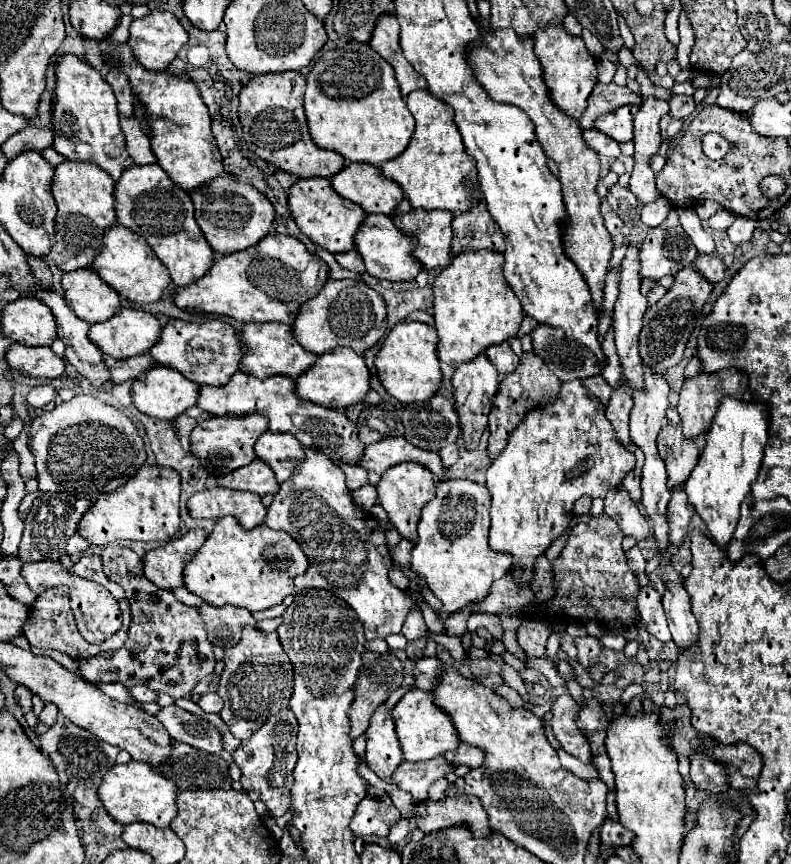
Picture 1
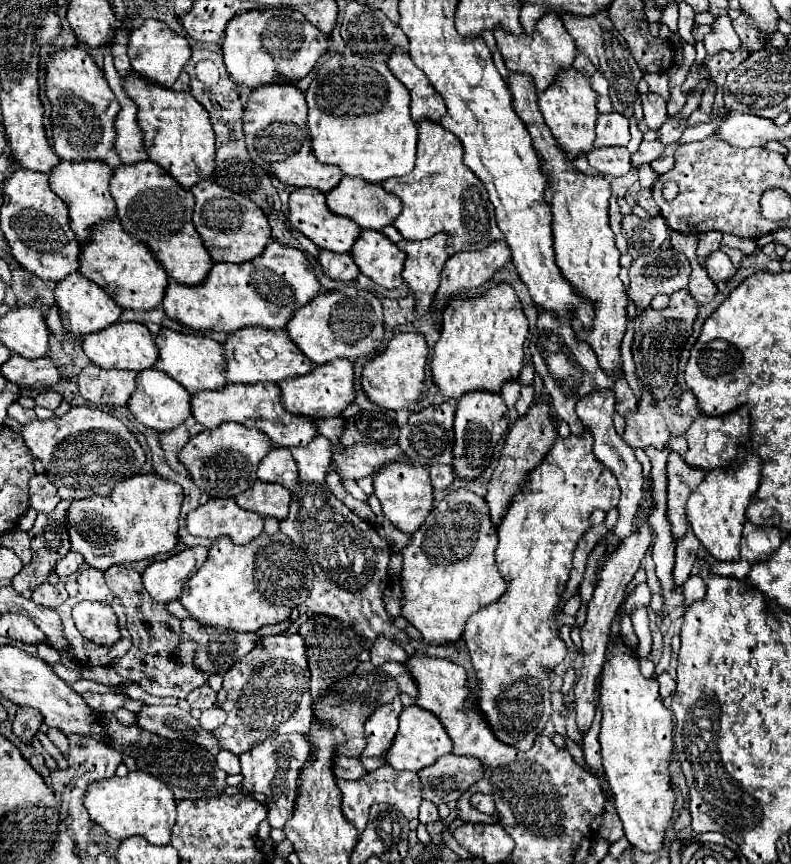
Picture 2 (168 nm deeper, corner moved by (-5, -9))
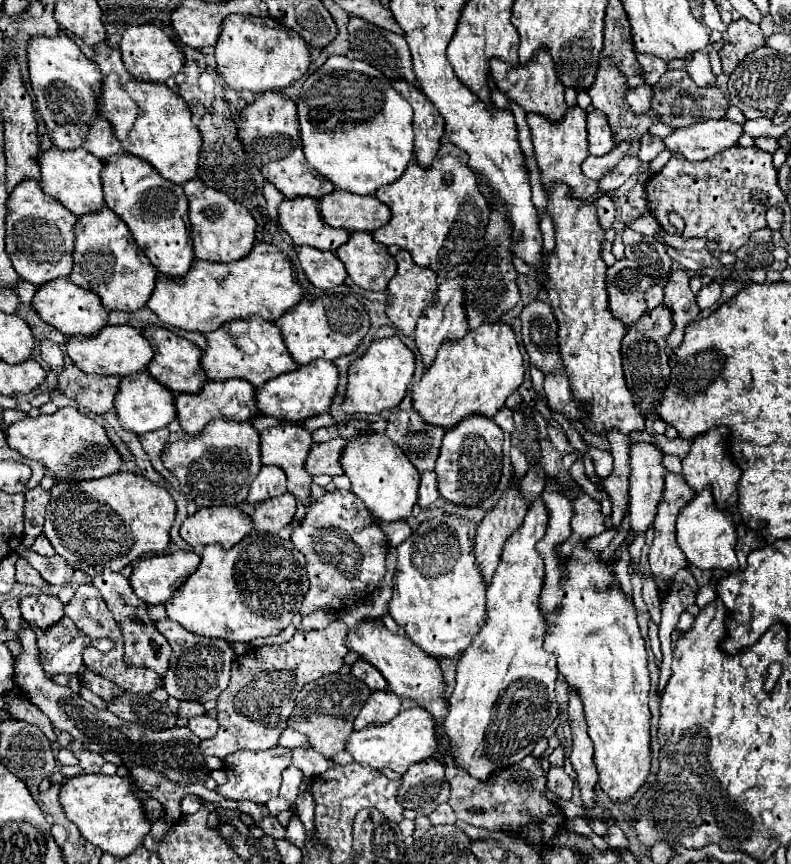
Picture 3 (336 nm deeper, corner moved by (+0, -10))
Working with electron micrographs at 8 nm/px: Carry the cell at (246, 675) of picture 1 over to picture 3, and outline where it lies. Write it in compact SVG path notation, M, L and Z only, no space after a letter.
M336 620L324 630L304 630L298 628L294 638L278 646L250 648L244 656L232 662L232 678L228 688L216 700L218 712L218 732L210 740L200 742L202 756L224 756L236 750L268 750L274 748L278 736L286 730L286 720L292 714L292 704L296 692L308 682L314 682L326 674L338 672L342 658L348 648L344 648L344 636L348 628L344 622Z

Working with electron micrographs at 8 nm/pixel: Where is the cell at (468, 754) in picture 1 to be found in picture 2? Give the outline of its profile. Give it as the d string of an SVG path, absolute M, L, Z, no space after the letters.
M445 755L439 757L435 765L425 767L419 775L425 787L423 799L441 805L457 801L473 783L477 783L483 775L483 765L473 757Z

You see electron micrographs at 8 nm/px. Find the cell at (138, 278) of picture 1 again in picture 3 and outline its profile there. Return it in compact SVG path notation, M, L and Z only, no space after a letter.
M104 206L98 212L80 216L74 226L74 236L76 246L70 280L86 290L96 292L108 310L136 312L144 308L156 282L156 268L136 246L128 226Z

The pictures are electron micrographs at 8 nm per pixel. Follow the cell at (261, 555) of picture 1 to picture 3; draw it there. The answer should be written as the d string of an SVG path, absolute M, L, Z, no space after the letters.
M250 532L230 550L222 550L218 544L206 546L198 570L172 594L172 598L164 606L168 618L182 624L188 632L208 638L220 638L234 644L280 634L292 622L294 614L298 614L306 592L308 574L302 552L298 552L290 540L282 540L280 536Z

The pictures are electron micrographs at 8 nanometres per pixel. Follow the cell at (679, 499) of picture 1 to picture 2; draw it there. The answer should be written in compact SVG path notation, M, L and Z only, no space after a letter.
M687 529L687 533L677 539L677 551L675 551L675 569L673 569L673 577L677 579L677 585L683 585L689 575L691 569L697 561L697 549L699 549L699 541L693 535L691 529Z

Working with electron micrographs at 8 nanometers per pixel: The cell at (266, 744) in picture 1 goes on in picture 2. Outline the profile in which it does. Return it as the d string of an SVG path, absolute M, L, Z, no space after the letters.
M301 733L269 737L265 739L265 743L249 749L245 755L239 757L241 775L243 775L241 787L253 793L263 793L267 797L269 801L267 821L271 823L271 827L283 827L289 815L293 813L293 799L297 793L297 775L299 775L301 763L305 763L307 757L309 757L309 743L305 735Z

